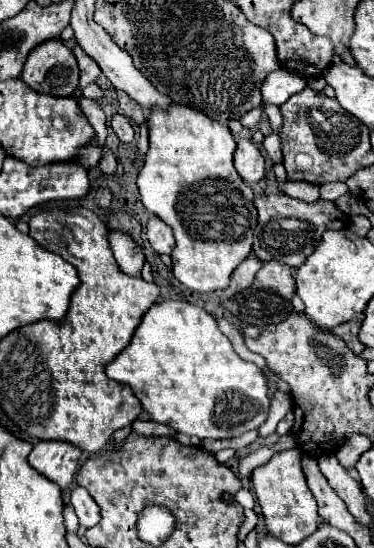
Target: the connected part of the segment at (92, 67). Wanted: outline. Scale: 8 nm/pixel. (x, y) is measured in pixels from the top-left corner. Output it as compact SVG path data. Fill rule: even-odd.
M76 44L74 46L74 56L76 56L76 60L78 60L78 64L80 64L80 86L76 88L76 98L80 98L80 88L82 86L86 86L86 84L90 84L90 82L96 82L96 78L98 78L98 74L100 74L100 66Z

